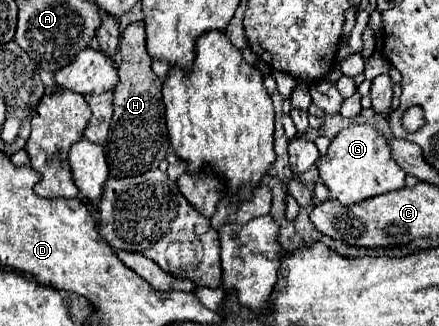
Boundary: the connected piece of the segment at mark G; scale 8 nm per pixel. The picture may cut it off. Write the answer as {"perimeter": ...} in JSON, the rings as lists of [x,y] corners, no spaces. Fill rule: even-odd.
{"perimeter":[[[367,124],[343,128],[329,144],[327,154],[317,164],[321,182],[329,188],[331,196],[343,206],[359,204],[375,194],[401,190],[405,186],[405,172],[391,156],[387,140]]]}

